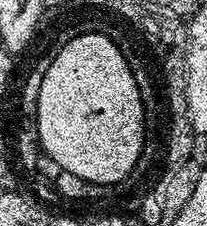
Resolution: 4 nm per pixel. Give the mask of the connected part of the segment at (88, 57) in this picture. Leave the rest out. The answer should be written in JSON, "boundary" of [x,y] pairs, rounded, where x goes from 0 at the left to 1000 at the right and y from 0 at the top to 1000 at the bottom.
{"boundary":[[[391,142],[256,235],[256,274],[179,434],[169,522],[208,677],[251,699],[309,770],[353,765],[415,801],[546,814],[614,792],[705,659],[696,478],[667,372],[551,177],[502,150]]]}

